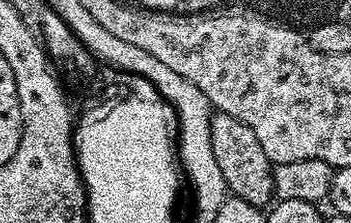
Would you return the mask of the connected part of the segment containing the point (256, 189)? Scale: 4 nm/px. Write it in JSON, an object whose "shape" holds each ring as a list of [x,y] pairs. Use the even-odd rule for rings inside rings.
{"shape":[[[216,112],[211,118],[211,142],[213,159],[217,159],[217,167],[221,167],[221,175],[228,190],[234,196],[245,199],[245,203],[253,203],[260,207],[270,206],[275,197],[275,170],[269,155],[265,155],[265,147],[261,147],[261,139],[253,135],[252,129],[245,127],[241,119],[233,119],[233,115]]]}

